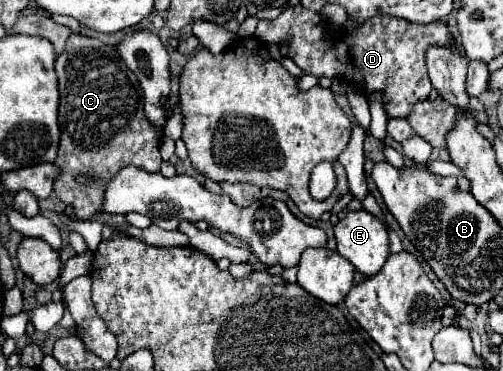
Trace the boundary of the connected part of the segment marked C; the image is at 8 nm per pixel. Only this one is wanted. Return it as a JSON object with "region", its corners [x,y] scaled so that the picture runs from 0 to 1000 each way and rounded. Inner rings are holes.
{"region":[[[139,92],[127,140],[111,156],[111,199],[119,221],[119,399],[111,426],[111,453],[119,469],[107,491],[107,523],[147,555],[151,588],[171,593],[187,588],[191,577],[203,577],[203,539],[207,512],[219,480],[227,480],[243,453],[270,447],[286,453],[294,464],[318,464],[318,388],[322,388],[322,356],[294,329],[286,307],[286,275],[282,275],[282,243],[270,199],[250,183],[243,156],[231,146],[227,124],[203,119],[191,102],[175,102],[167,92]],[[151,474],[171,474],[175,485],[159,496]]]}

